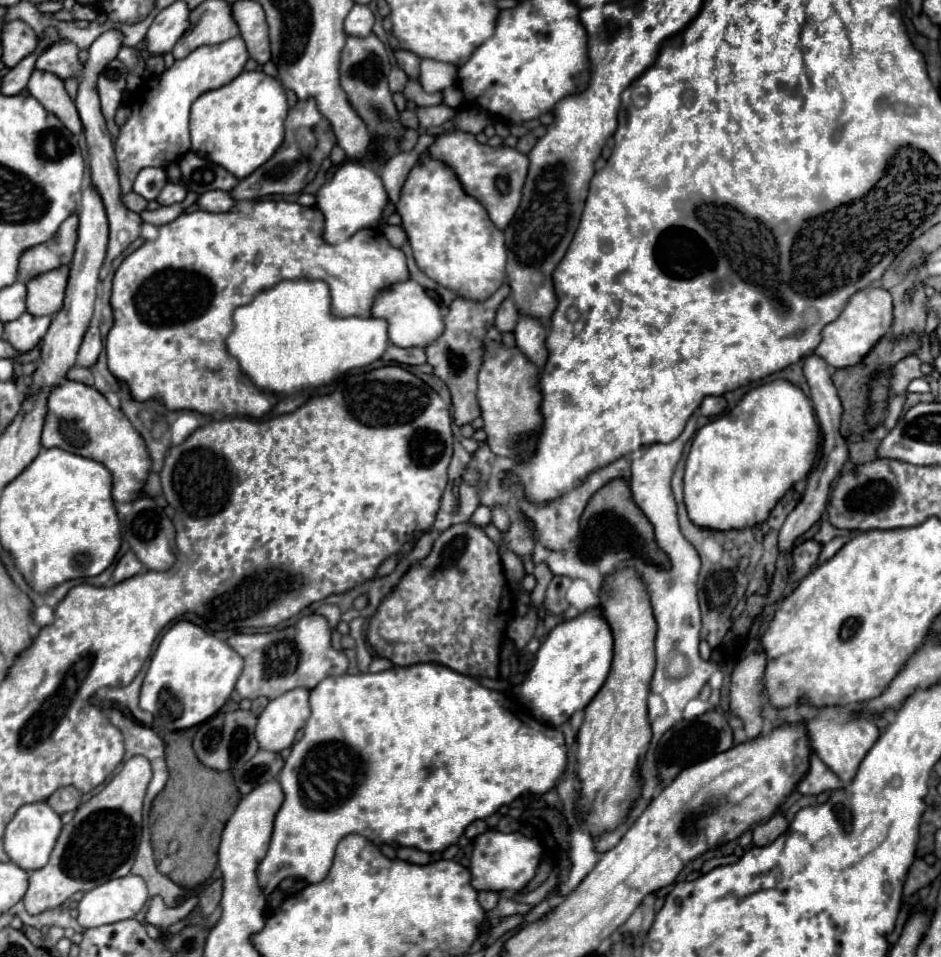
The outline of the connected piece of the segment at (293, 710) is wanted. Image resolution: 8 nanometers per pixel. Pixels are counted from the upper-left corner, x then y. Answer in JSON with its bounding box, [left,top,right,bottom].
[255,688,311,752]

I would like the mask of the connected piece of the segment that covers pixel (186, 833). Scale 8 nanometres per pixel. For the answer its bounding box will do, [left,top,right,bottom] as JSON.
[151,732,241,888]

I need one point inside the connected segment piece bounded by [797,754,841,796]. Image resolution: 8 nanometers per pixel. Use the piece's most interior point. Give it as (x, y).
(819, 778)

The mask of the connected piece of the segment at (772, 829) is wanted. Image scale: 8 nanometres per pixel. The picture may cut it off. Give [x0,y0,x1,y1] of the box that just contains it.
[753,814,789,846]

